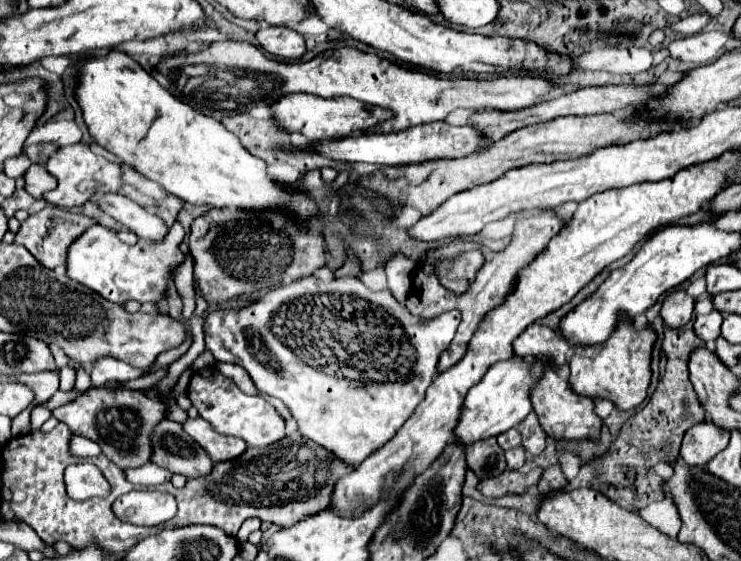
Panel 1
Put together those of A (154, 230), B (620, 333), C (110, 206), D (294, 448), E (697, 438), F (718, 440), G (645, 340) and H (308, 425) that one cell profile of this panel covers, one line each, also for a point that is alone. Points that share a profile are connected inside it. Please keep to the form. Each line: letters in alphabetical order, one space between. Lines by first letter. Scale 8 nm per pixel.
A C
B G
D
E F
H

